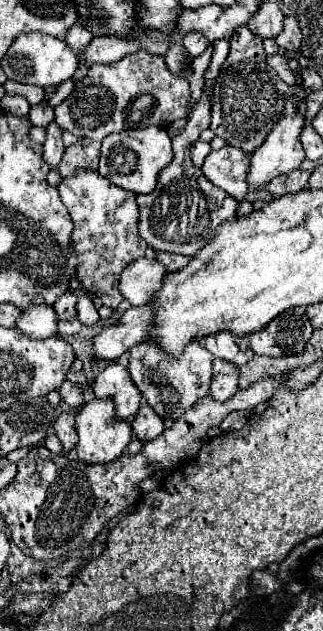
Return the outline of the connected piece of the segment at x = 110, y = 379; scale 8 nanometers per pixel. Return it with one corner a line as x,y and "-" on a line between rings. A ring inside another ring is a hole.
115,361
109,363
109,365
99,373
99,377
97,377
95,383
93,383
93,391
95,391
95,397
113,397
113,399
115,399
115,405
117,405
115,413
117,413
117,417
121,417
121,419
133,417
133,415
139,411
139,407
141,407
141,393
139,393
139,389
135,387
135,383
131,381
129,371
127,371
123,365
115,363

